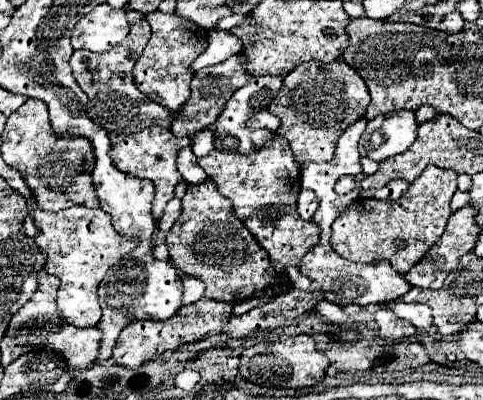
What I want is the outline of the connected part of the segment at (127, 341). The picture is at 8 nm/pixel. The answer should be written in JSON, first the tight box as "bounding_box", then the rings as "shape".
{"bounding_box":[113,298,233,368],"shape":[[[201,298],[193,304],[181,306],[177,310],[177,314],[165,322],[155,322],[155,320],[137,320],[133,324],[129,324],[121,336],[117,338],[115,350],[113,350],[113,358],[117,360],[117,364],[125,366],[125,368],[139,368],[145,362],[155,360],[157,356],[161,356],[167,350],[177,350],[183,344],[189,342],[197,342],[207,334],[217,334],[221,332],[221,326],[229,320],[233,310],[233,304],[221,304],[221,302],[213,302],[209,298]]]}

